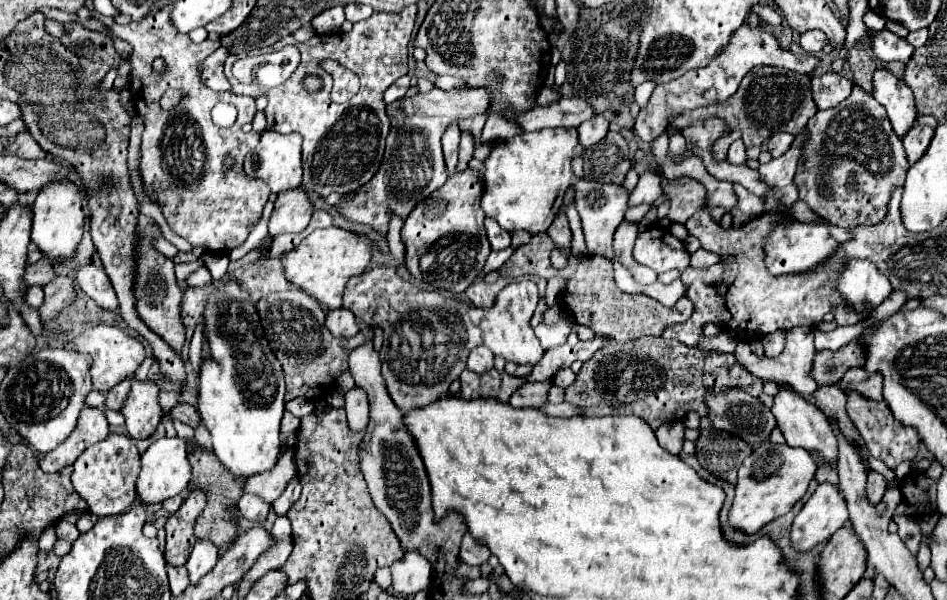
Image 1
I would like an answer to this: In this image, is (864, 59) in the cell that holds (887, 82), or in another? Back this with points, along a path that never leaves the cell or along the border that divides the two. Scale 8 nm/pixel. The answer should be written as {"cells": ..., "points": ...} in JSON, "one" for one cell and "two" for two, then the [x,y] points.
{"cells":"two","points":[[872,92],[872,76],[873,73],[879,67],[889,68],[895,75],[897,75],[897,77],[902,78]]}

